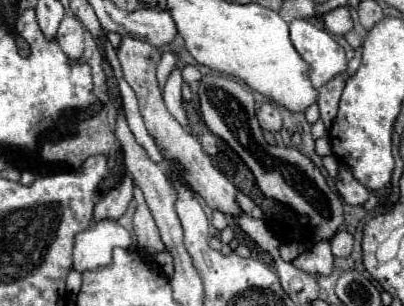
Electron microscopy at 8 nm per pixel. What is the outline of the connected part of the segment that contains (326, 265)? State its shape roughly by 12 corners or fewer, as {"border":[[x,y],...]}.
{"border":[[328,240],[316,242],[310,252],[292,264],[308,274],[328,276],[334,256]]}

